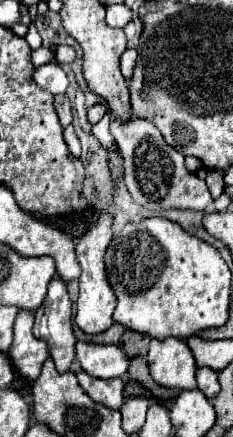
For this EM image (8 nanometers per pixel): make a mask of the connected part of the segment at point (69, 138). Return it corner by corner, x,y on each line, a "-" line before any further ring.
67,125
67,127
65,127
65,143
67,143
69,151
71,151
75,157
79,157
79,153
81,153
81,145
79,145
79,139
77,139
77,135
75,135
73,125

